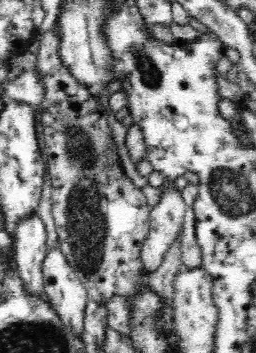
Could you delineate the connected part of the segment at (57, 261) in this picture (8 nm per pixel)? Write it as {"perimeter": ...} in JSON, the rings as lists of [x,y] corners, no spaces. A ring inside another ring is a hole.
{"perimeter":[[[60,248],[46,252],[41,261],[41,272],[44,294],[53,309],[78,336],[82,336],[84,308],[89,296]]]}

